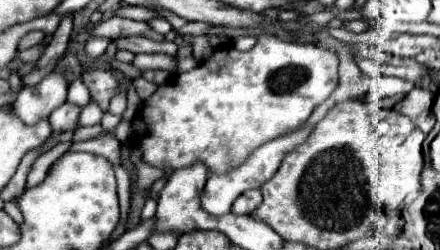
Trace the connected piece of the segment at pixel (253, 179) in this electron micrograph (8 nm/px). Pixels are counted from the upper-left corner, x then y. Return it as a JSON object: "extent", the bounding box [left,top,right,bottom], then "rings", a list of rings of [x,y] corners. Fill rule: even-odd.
{"extent":[202,128,312,216],"rings":[[[304,128],[304,132],[300,130],[298,134],[288,134],[288,136],[270,140],[270,142],[262,144],[260,148],[256,148],[240,166],[234,166],[234,168],[230,168],[230,170],[224,172],[224,174],[212,174],[212,176],[208,178],[208,182],[206,182],[206,186],[204,186],[204,192],[202,192],[202,208],[204,208],[208,214],[212,214],[212,216],[228,214],[230,208],[232,208],[232,204],[234,204],[234,200],[236,200],[242,192],[246,192],[246,190],[250,190],[250,188],[260,188],[268,178],[274,176],[274,172],[278,170],[280,160],[284,158],[284,154],[286,154],[288,150],[292,150],[294,144],[302,142],[304,138],[308,138],[308,132],[310,132],[310,130],[312,130],[312,128]]]}

